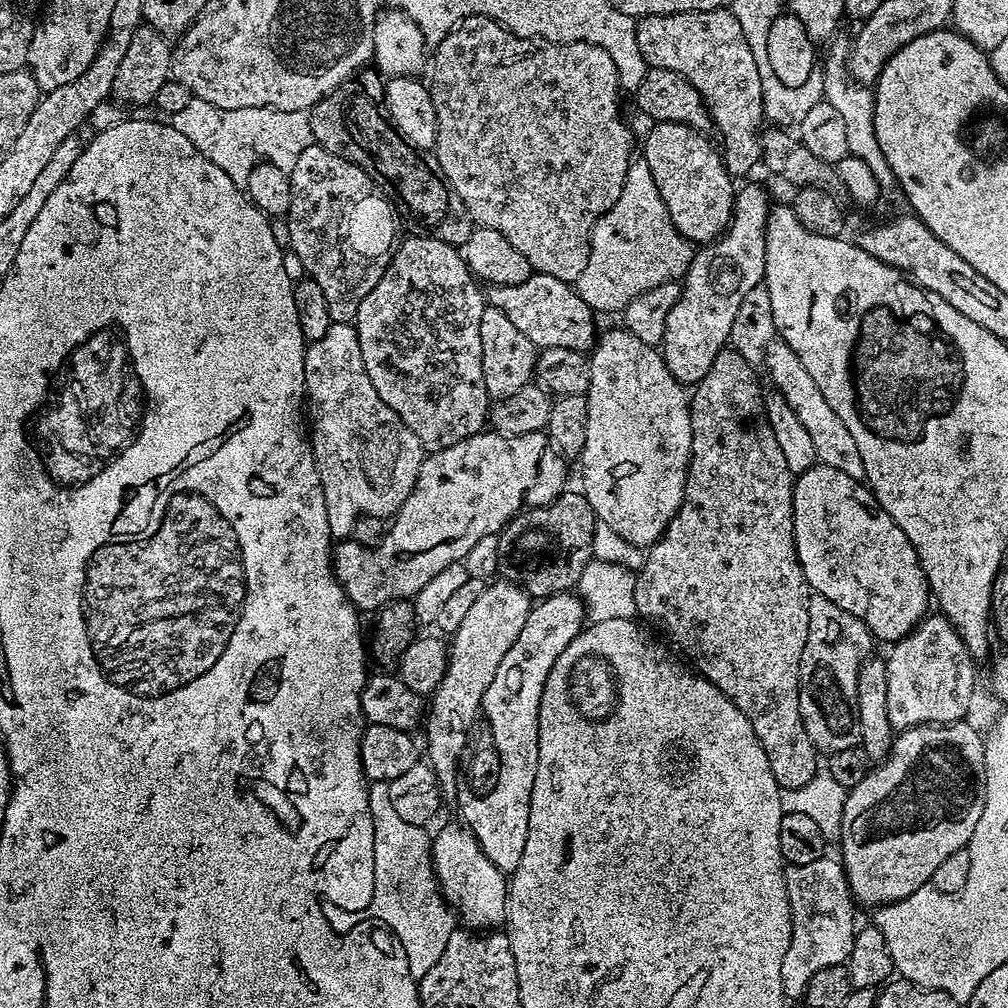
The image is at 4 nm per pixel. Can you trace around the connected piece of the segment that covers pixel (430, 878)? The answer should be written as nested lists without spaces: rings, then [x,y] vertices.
[[[376,782],[369,787],[368,790],[368,805],[370,806],[370,814],[374,822],[374,850],[378,852],[404,852],[404,941],[402,941],[402,950],[406,950],[406,962],[410,962],[410,974],[417,982],[426,974],[426,970],[433,969],[438,962],[438,958],[442,958],[442,954],[446,950],[446,942],[450,942],[450,934],[454,927],[454,913],[448,906],[448,901],[440,894],[440,884],[436,881],[436,872],[432,868],[432,836],[429,833],[424,833],[425,829],[418,824],[411,824],[401,818],[401,816],[394,811],[394,802],[390,802],[390,790],[387,783]]]

